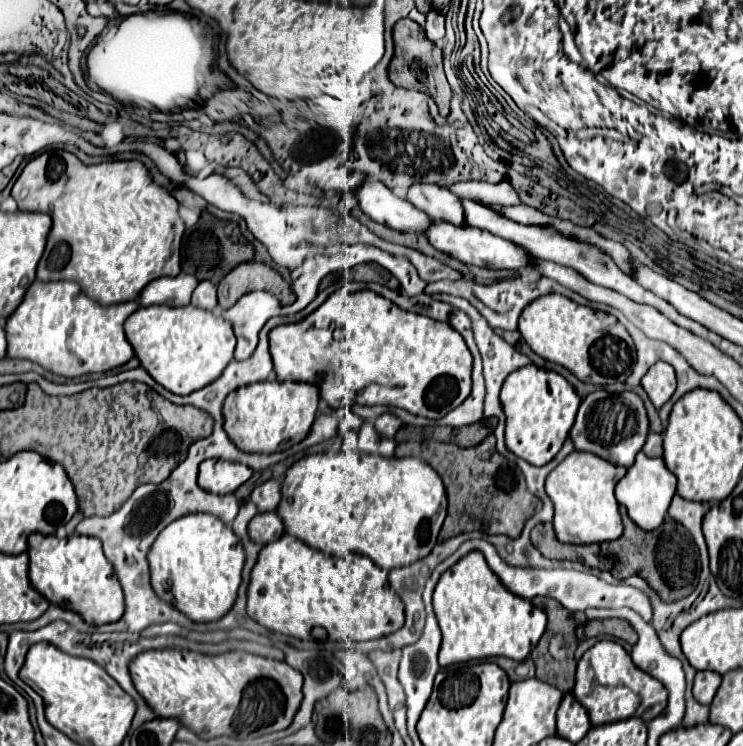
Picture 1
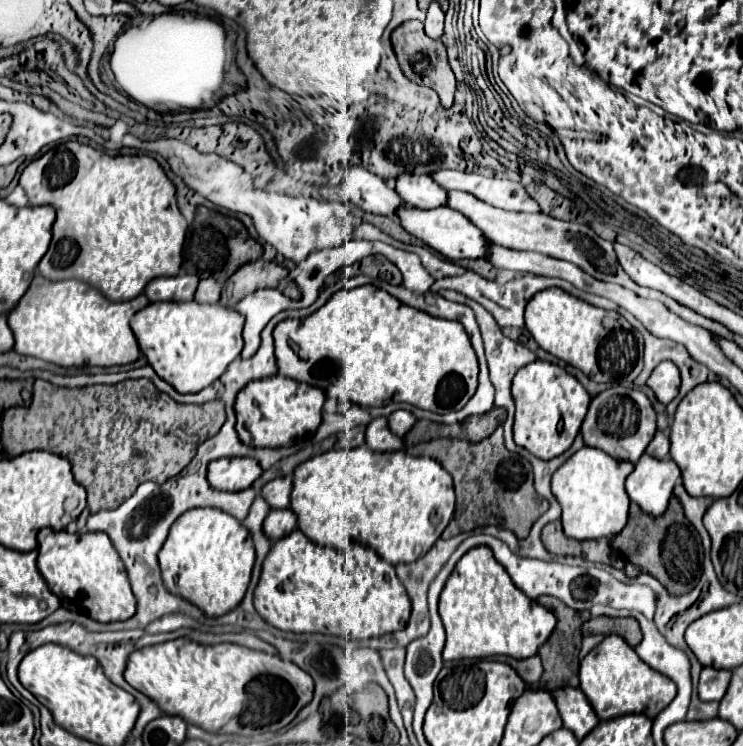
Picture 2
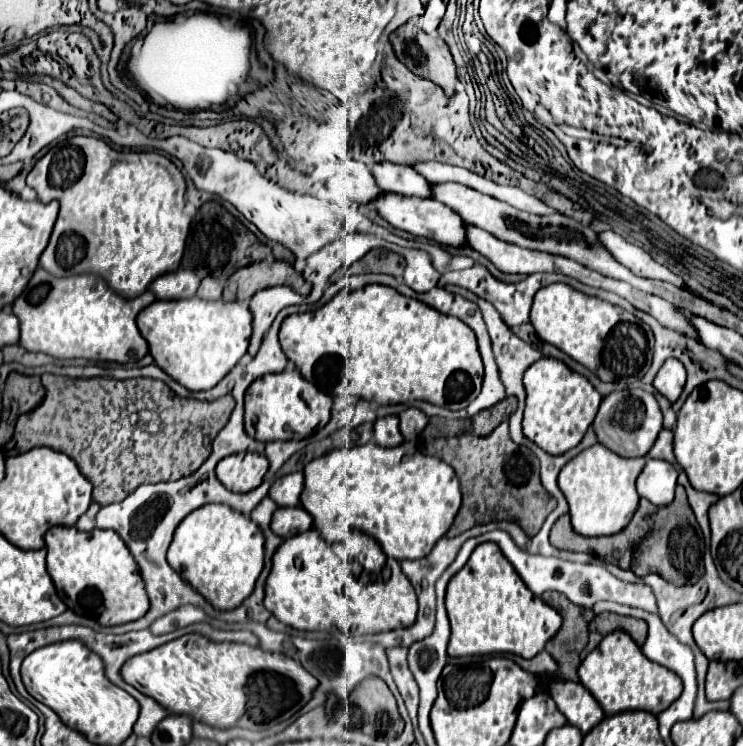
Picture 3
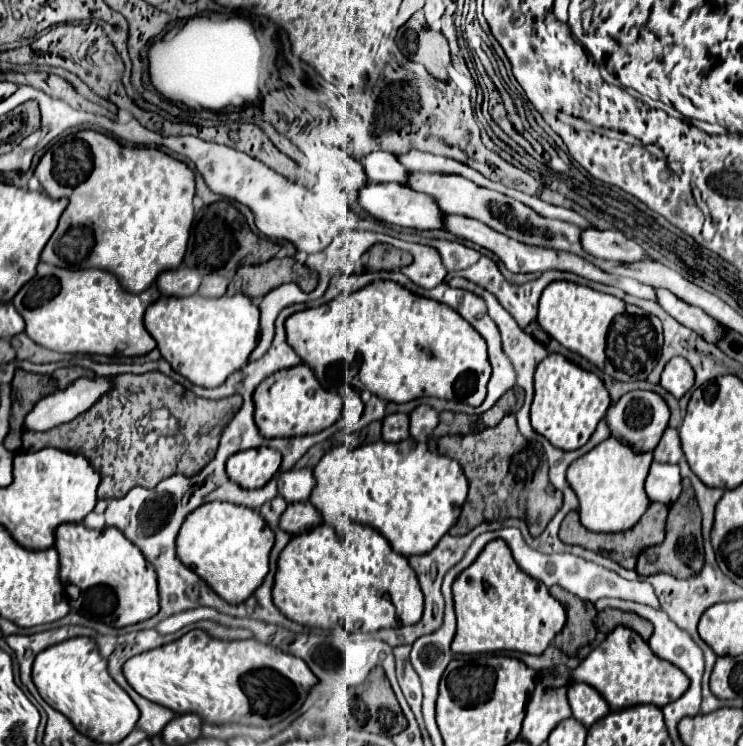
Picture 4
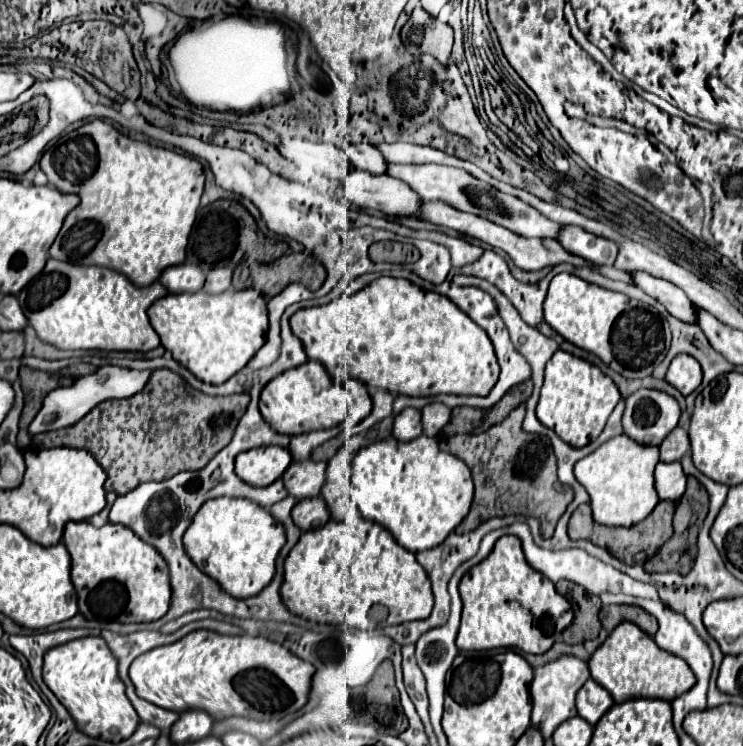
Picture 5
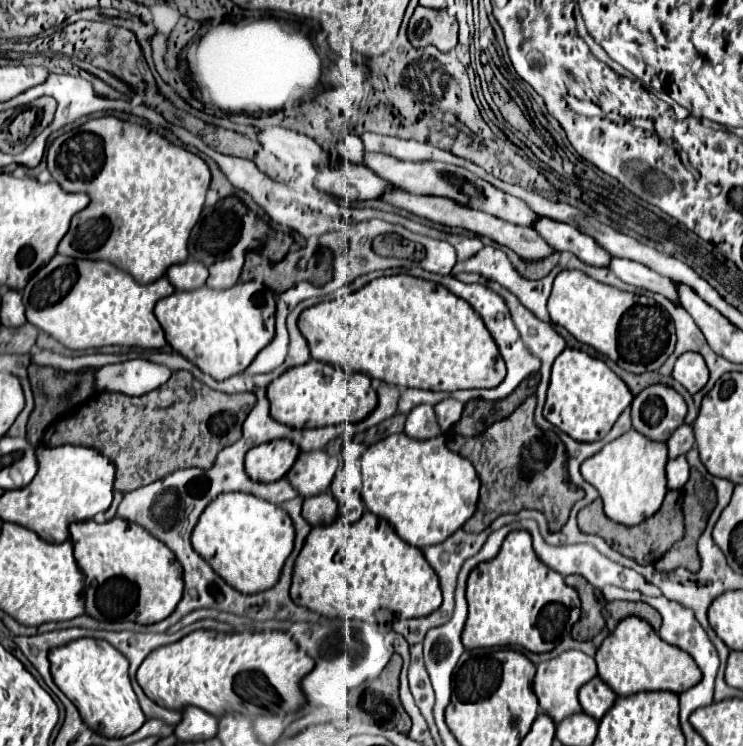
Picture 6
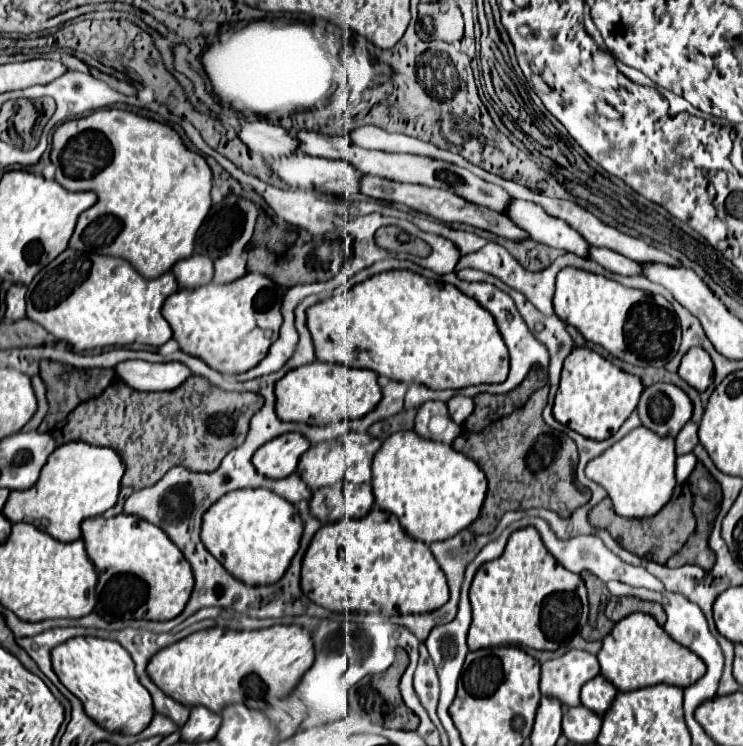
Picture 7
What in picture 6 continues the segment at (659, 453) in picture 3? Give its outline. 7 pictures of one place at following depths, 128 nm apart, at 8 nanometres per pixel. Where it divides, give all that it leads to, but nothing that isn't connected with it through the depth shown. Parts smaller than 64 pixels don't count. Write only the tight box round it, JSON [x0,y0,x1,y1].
[668,424,694,458]

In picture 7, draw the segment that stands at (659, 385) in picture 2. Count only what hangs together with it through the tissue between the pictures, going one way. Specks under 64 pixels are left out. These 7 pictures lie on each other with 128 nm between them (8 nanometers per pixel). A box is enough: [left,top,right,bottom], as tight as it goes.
[678,348,714,392]

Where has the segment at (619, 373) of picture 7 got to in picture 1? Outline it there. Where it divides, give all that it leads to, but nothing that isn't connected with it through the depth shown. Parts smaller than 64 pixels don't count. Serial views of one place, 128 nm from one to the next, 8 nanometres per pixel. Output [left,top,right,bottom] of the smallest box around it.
[500,364,580,466]

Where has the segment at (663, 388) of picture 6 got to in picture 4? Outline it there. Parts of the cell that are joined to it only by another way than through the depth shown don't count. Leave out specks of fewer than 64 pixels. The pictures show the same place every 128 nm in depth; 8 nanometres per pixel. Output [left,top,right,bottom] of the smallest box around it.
[606,390,670,452]

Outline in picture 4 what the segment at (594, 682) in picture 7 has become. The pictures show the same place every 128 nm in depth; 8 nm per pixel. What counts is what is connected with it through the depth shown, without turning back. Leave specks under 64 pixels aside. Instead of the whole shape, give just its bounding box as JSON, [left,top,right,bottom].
[568,682,610,728]

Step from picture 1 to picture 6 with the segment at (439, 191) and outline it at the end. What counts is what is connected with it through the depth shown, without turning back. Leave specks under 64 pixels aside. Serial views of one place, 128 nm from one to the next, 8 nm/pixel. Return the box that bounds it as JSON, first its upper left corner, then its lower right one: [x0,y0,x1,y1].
[332,134,364,164]

